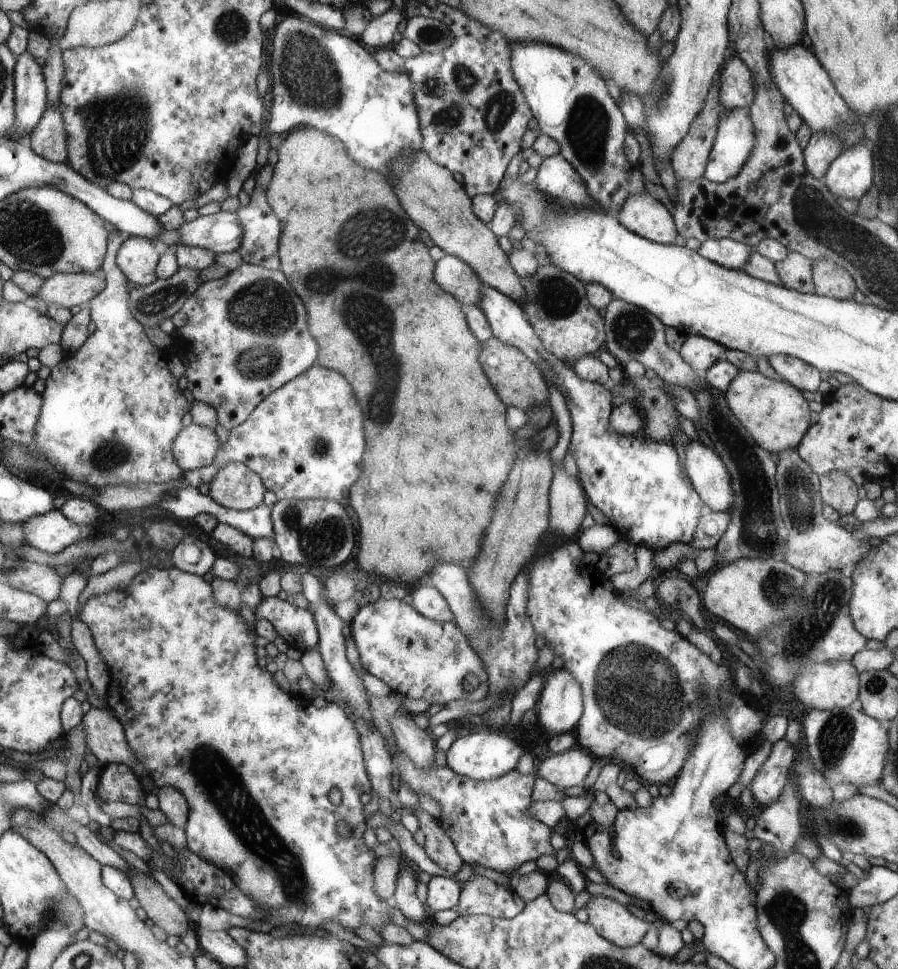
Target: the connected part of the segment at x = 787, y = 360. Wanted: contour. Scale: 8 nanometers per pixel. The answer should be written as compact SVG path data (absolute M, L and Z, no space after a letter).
M778 354L768 357L768 364L782 380L802 391L818 391L818 386L822 382L820 370L798 358Z

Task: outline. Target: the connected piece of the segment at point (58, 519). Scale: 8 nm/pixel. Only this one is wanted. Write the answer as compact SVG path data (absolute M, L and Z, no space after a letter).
M58 509L22 522L28 544L48 554L62 552L66 546L84 540L92 534L92 527L70 522Z

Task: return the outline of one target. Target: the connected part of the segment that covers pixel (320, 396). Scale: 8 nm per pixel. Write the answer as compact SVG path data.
M315 364L284 387L272 392L254 408L244 423L230 431L226 444L218 451L217 459L210 466L184 472L184 480L190 486L210 484L218 470L230 462L240 462L252 469L265 483L266 490L284 499L338 500L349 504L350 490L364 472L364 426L362 408L350 388L350 383L334 369Z

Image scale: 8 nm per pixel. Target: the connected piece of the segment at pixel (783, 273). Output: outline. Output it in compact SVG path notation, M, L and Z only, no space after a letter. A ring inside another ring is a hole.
M788 251L788 258L775 264L782 286L796 292L815 294L810 262L811 260L803 254Z

